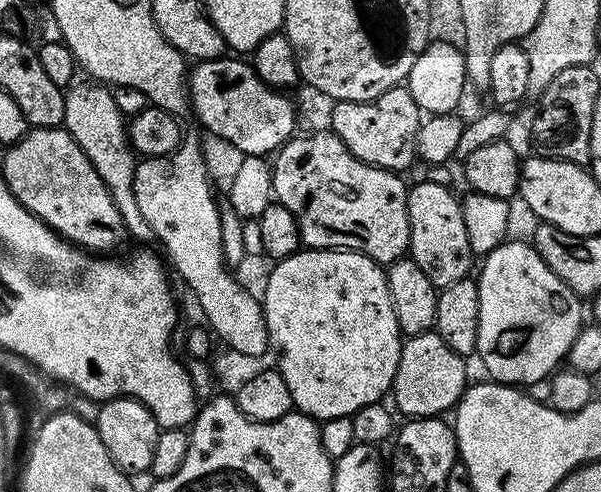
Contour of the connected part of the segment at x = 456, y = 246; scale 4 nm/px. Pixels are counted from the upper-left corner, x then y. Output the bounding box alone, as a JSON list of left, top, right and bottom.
[408,181,472,290]

